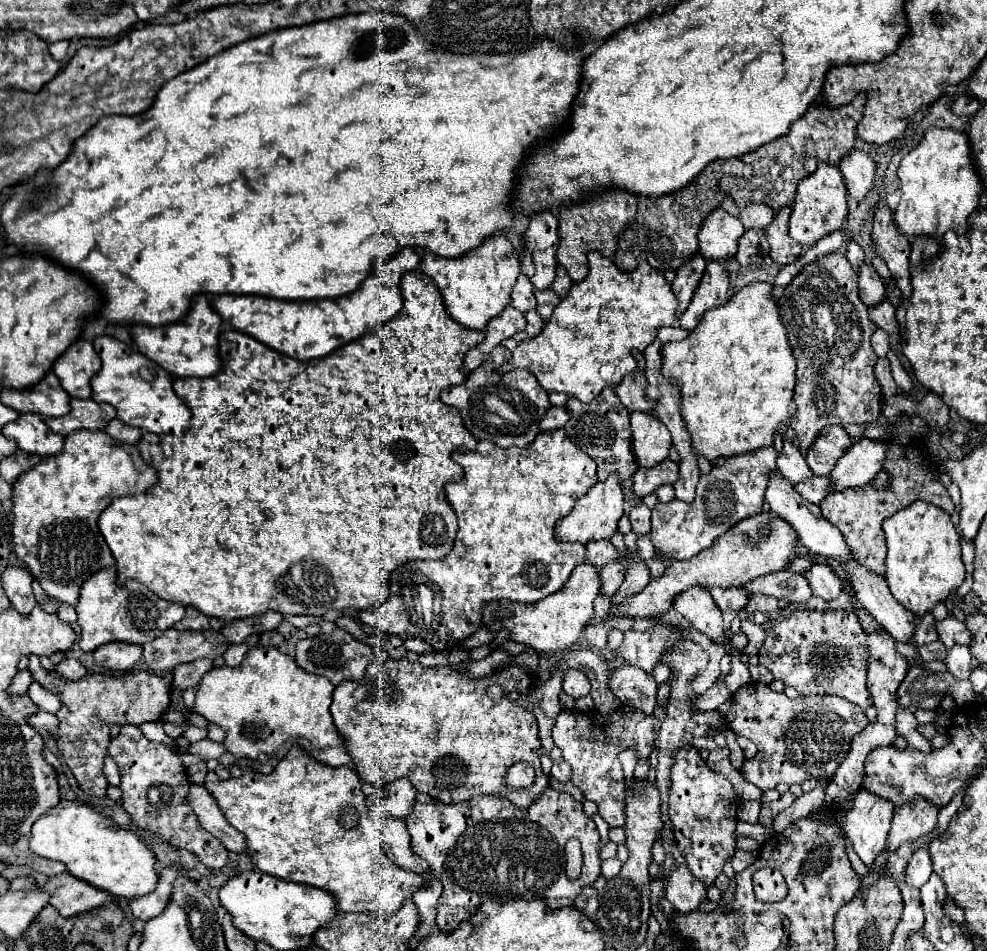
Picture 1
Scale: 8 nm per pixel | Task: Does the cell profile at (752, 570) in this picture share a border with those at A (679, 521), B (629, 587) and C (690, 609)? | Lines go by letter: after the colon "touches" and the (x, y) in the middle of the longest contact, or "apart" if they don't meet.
A: touches (716, 537)
B: touches (633, 593)
C: touches (687, 590)

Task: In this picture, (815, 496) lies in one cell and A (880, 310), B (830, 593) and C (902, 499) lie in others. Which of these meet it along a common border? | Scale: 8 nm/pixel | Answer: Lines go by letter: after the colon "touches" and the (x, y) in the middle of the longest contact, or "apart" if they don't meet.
A: apart
B: apart
C: touches (823, 497)

